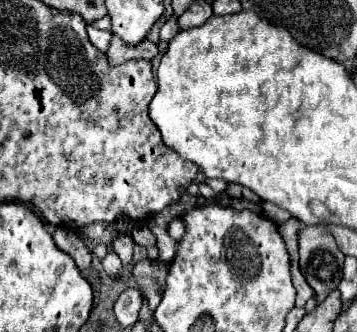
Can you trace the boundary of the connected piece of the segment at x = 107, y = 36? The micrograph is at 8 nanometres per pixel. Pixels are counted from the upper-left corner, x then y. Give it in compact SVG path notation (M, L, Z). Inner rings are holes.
M87 24L87 34L89 34L89 40L95 48L99 48L101 52L107 52L109 48L109 40L111 40L111 32L103 32L103 30L97 30L95 26Z

